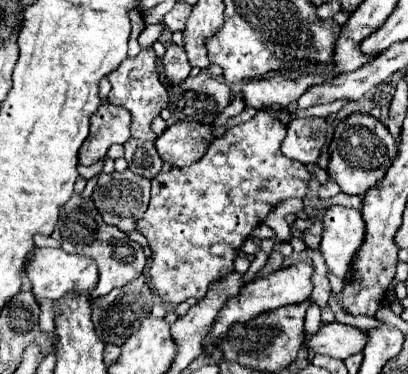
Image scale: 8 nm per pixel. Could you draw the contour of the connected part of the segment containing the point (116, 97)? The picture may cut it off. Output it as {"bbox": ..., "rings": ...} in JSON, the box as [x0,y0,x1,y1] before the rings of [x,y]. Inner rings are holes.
{"bbox":[108,48,168,140],"rings":[[[144,48],[138,56],[128,58],[116,68],[112,74],[108,74],[108,80],[112,84],[112,90],[108,94],[110,104],[124,106],[132,114],[132,138],[138,140],[156,140],[156,134],[150,130],[150,122],[160,116],[160,112],[168,106],[168,88],[158,80],[156,68],[156,52],[154,48]]]}

